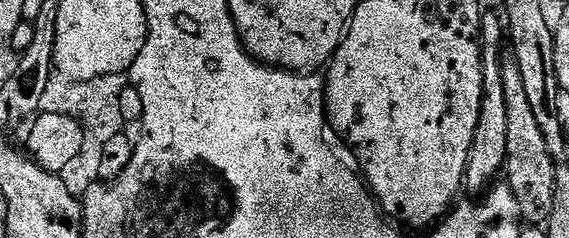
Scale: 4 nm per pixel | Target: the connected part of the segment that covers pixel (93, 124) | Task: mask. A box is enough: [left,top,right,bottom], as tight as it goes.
[38,72,126,154]

